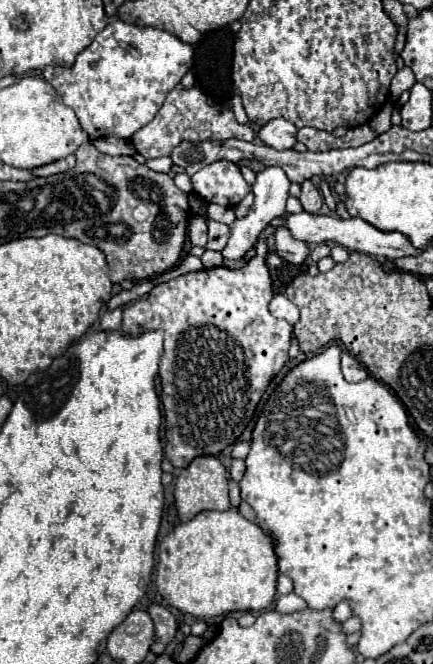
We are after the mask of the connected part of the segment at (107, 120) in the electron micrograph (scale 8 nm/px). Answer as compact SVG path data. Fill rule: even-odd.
M114 20L78 54L74 66L48 66L42 76L76 112L92 140L102 136L130 140L130 132L138 132L156 116L168 92L180 84L193 62L194 48L174 34Z

